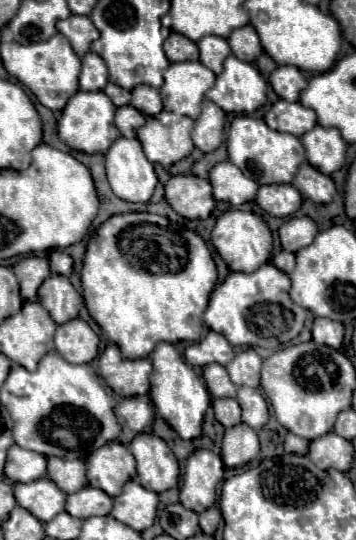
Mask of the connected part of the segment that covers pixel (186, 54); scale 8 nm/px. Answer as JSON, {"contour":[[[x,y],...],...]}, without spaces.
{"contour":[[[171,32],[171,36],[163,42],[163,52],[169,62],[183,62],[183,60],[199,60],[197,44],[185,38],[183,34]]]}

